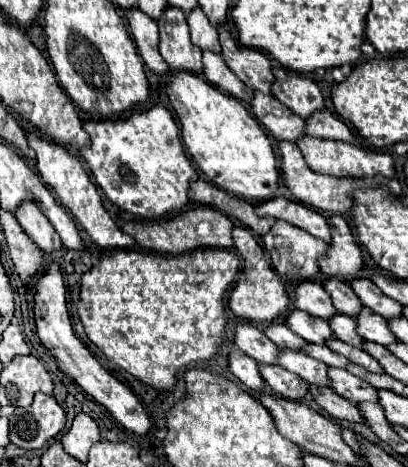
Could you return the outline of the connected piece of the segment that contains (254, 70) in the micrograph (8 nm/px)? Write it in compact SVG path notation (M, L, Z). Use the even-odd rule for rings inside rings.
M226 25L218 27L220 33L220 45L222 45L222 59L226 65L254 91L270 93L270 85L274 81L272 67L268 57L262 51L238 47L236 39L230 35L230 29Z

